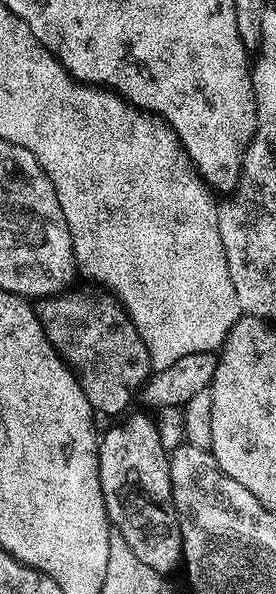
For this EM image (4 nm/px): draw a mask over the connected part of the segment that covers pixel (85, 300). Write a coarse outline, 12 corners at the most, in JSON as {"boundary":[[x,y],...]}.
{"boundary":[[98,285],[34,304],[92,412],[122,416],[153,371]]}

